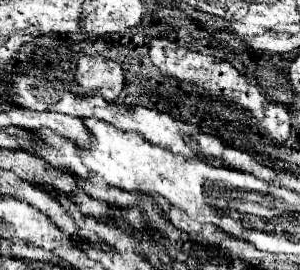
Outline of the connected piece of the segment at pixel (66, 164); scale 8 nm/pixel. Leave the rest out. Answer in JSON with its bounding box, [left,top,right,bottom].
[31,129,89,179]

